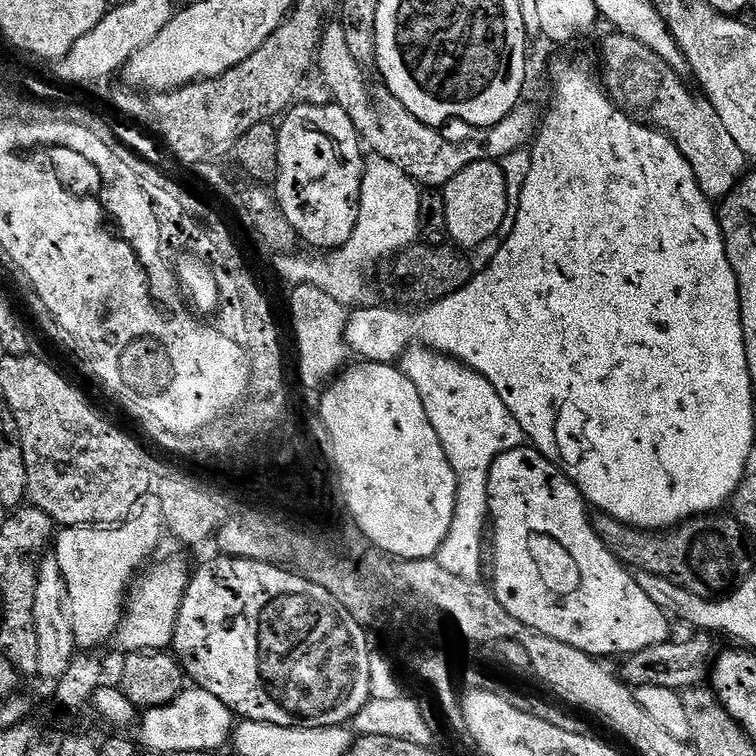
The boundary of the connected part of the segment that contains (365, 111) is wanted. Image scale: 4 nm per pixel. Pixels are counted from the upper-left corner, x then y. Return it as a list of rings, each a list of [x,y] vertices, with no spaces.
[[[329,23],[324,29],[324,37],[320,40],[320,51],[318,53],[318,72],[324,75],[324,84],[332,91],[331,99],[338,105],[342,106],[342,110],[346,110],[346,114],[350,114],[350,122],[354,122],[356,133],[360,135],[361,141],[365,145],[372,147],[371,151],[377,156],[386,158],[390,162],[394,162],[394,166],[398,166],[404,173],[408,175],[417,185],[427,186],[429,188],[443,189],[445,184],[450,182],[450,178],[454,178],[458,161],[456,161],[456,148],[443,136],[439,127],[431,124],[423,124],[418,118],[414,118],[414,114],[410,114],[410,110],[406,110],[406,106],[402,106],[402,102],[398,102],[398,98],[394,98],[391,92],[380,90],[375,96],[372,88],[368,85],[368,76],[365,69],[358,62],[358,58],[354,58],[354,54],[350,54],[350,45],[346,42],[346,30],[343,23]]]

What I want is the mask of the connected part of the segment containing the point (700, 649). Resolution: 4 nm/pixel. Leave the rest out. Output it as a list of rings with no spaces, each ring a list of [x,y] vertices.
[[[697,631],[689,640],[669,638],[654,646],[637,648],[621,663],[624,665],[618,668],[619,675],[624,683],[633,689],[642,686],[666,686],[681,693],[686,688],[701,687],[709,679],[710,661],[717,651],[716,644],[712,640],[715,639],[709,633]]]

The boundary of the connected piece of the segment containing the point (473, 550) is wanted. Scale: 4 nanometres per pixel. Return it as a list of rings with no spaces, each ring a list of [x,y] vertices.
[[[413,346],[400,357],[398,367],[406,378],[410,378],[410,382],[414,382],[426,406],[426,418],[430,418],[430,426],[434,426],[434,434],[438,434],[438,442],[442,442],[442,450],[446,450],[446,458],[456,475],[454,522],[450,522],[450,534],[446,534],[446,542],[442,542],[434,559],[440,563],[442,570],[450,570],[450,574],[458,574],[458,578],[480,580],[484,528],[486,532],[490,524],[490,466],[494,458],[506,454],[506,450],[514,450],[525,443],[524,431],[522,426],[518,426],[514,414],[506,410],[506,402],[498,398],[498,390],[494,390],[482,374],[459,360],[433,352],[430,348]]]

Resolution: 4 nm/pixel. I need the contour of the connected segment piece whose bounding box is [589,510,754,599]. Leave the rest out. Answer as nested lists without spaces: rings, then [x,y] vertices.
[[[598,510],[591,511],[589,516],[599,540],[625,567],[670,578],[676,585],[699,597],[713,599],[730,592],[754,568],[744,547],[746,534],[730,516],[722,518],[720,514],[709,514],[693,517],[665,530],[631,528]]]

